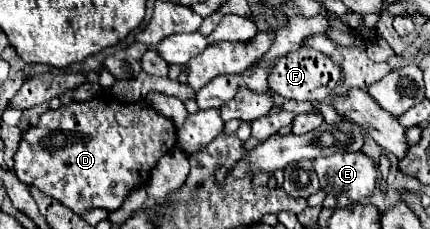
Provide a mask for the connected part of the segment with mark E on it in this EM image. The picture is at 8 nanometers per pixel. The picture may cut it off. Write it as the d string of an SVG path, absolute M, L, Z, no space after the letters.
M362 151L320 157L314 161L314 169L320 177L322 191L334 197L346 195L356 203L372 197L378 183L376 163Z

